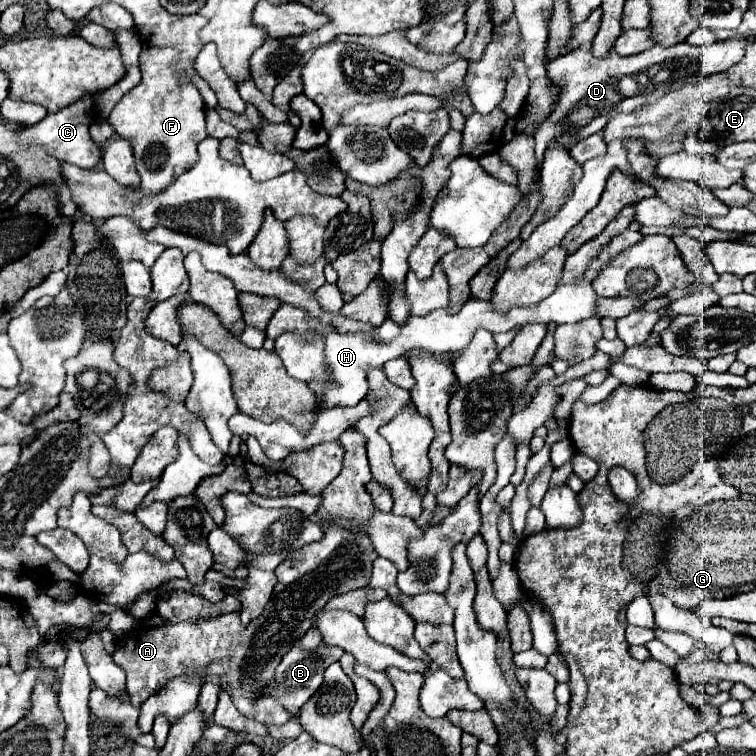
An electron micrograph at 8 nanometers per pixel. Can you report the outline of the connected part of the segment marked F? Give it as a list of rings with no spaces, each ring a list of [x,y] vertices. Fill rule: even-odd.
[[[146,46],[140,54],[142,80],[114,106],[106,122],[114,130],[132,142],[136,168],[140,174],[140,186],[146,194],[172,184],[182,172],[190,170],[198,162],[196,146],[208,138],[204,128],[204,100],[196,86],[186,78],[184,72],[176,70],[178,50]]]

